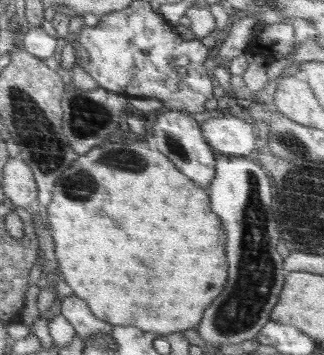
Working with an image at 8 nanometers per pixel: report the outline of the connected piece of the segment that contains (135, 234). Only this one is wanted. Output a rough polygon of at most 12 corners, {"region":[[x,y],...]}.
{"region":[[148,139],[92,148],[48,205],[112,325],[192,329],[226,285],[210,197]]}

